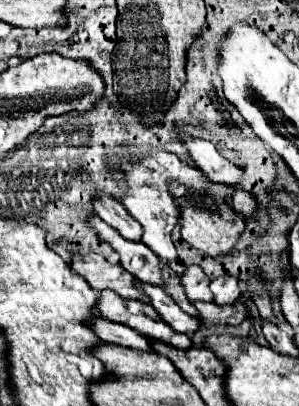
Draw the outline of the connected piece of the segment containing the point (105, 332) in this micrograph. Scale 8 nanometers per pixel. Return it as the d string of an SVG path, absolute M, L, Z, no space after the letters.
M99 316L99 318L95 318L95 322L91 322L91 330L95 330L103 342L113 342L113 344L121 344L121 346L127 346L127 348L151 352L149 340L143 334L131 330L129 326L109 322L109 320Z

